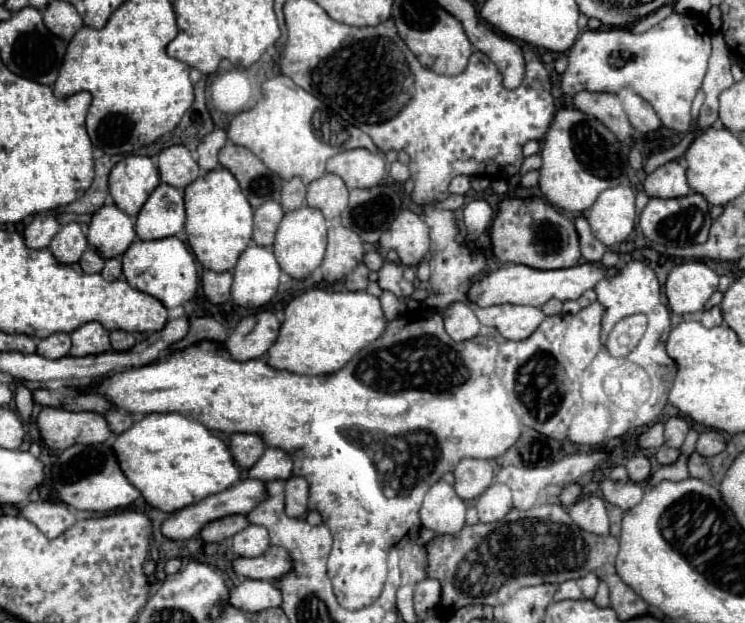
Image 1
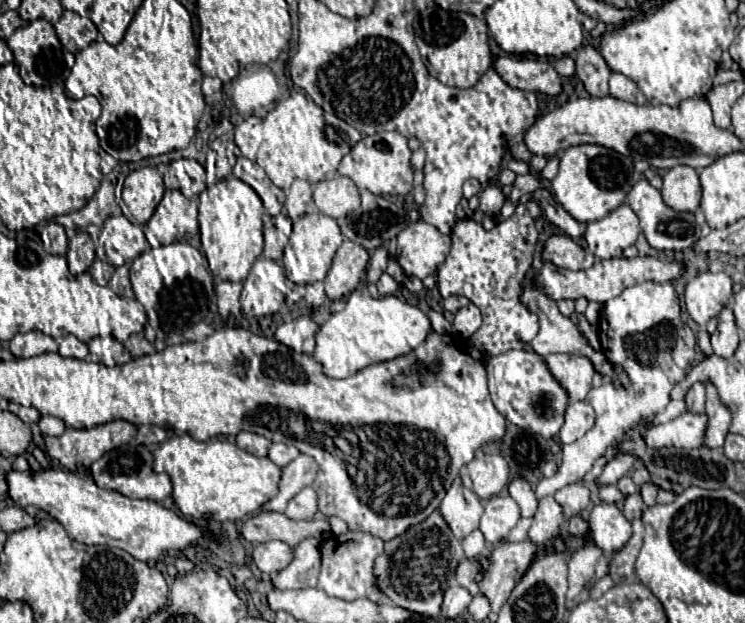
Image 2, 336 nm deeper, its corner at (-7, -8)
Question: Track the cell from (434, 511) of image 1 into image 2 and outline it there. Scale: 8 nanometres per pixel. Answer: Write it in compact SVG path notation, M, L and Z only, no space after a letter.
M461 477L453 481L447 495L441 501L439 511L443 513L445 521L449 523L453 535L457 539L467 537L471 531L479 527L479 519L483 515L483 505L477 495L473 495L471 489L463 487Z

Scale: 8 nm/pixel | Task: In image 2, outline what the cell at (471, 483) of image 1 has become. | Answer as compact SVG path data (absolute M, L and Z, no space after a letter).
M499 453L475 457L467 463L467 469L473 479L473 491L481 499L497 495L509 483L509 465Z

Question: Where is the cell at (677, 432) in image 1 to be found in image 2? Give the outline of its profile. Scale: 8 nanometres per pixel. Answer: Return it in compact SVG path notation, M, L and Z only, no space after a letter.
M693 383L689 393L685 395L687 407L693 413L703 413L705 411L705 385L703 383Z

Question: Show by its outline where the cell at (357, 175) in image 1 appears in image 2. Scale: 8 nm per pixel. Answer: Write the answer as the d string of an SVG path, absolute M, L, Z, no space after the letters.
M381 131L377 135L363 135L359 143L351 147L351 151L339 163L339 175L349 177L359 189L369 189L373 195L407 195L413 191L413 167L411 167L411 149L407 147L407 139L397 131Z

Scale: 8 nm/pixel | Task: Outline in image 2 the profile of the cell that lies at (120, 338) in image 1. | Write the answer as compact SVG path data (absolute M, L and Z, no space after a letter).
M139 333L139 335L131 335L123 345L129 349L129 353L131 353L133 357L141 357L141 355L147 355L147 353L153 351L153 349L151 349L151 343L149 343L141 333Z

